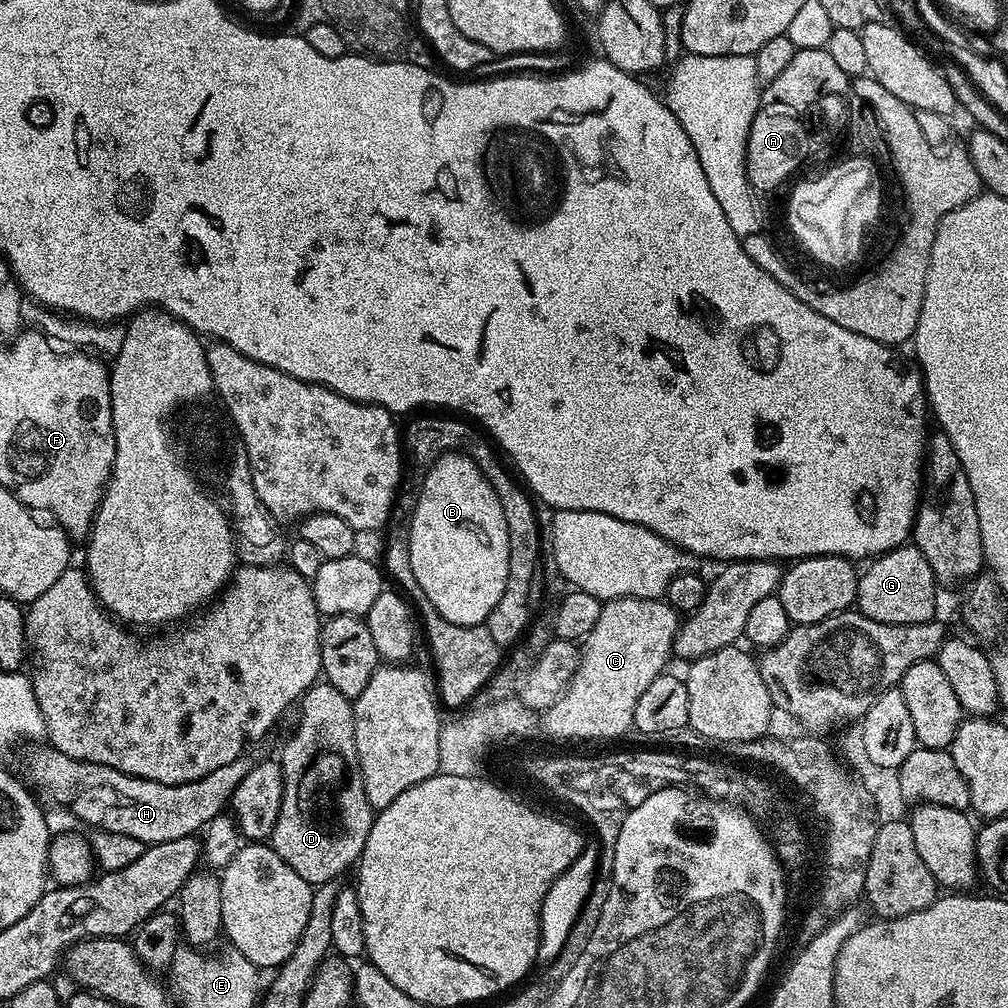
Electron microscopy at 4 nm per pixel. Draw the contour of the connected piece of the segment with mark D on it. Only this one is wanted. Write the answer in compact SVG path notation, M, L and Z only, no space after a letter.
M317 682L300 697L300 717L292 737L280 748L278 763L284 775L284 797L278 810L278 822L270 837L270 846L307 884L325 884L327 880L343 877L348 867L359 861L370 834L374 809L366 798L366 786L362 786L362 770L358 762L358 746L354 742L353 701L348 700L334 686Z

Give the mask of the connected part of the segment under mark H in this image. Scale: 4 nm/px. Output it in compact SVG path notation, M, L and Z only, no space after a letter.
M51 746L43 747L28 756L27 779L30 784L32 779L31 787L37 793L45 792L53 805L68 809L81 825L89 824L89 829L126 834L138 838L145 846L195 836L207 828L216 815L229 807L238 782L246 778L250 767L249 761L241 758L218 766L206 778L185 784L163 784L122 774L110 766L75 760Z

